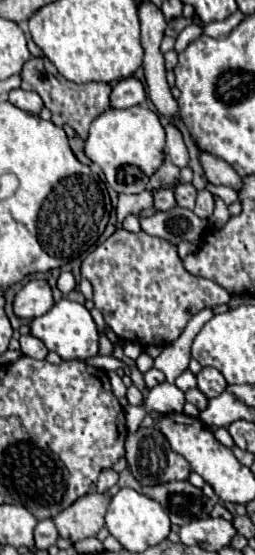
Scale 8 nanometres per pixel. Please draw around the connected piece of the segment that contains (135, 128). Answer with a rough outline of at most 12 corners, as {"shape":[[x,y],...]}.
{"shape":[[146,106],[108,110],[86,156],[122,194],[164,162],[164,126]]}

